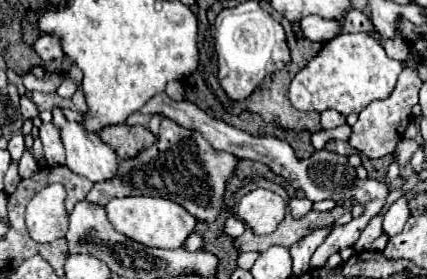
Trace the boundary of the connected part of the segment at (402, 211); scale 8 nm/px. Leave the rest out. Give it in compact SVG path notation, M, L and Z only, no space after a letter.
M399 198L385 214L385 220L383 220L383 230L385 234L391 238L395 234L399 234L405 226L405 222L409 220L409 206L407 206L407 200L405 198Z

